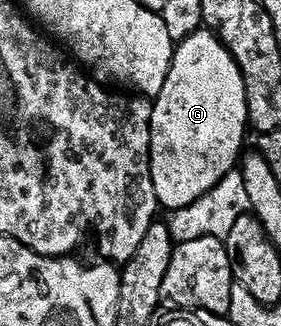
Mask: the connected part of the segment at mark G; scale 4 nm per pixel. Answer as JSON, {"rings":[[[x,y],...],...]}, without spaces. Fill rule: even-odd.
{"rings":[[[210,31],[194,33],[189,39],[178,42],[165,87],[161,87],[161,95],[153,101],[151,178],[160,206],[164,210],[167,208],[167,211],[189,207],[189,203],[201,199],[209,190],[217,187],[217,183],[221,183],[221,179],[236,168],[244,152],[243,136],[246,133],[249,133],[249,122],[245,79],[231,52]]]}

